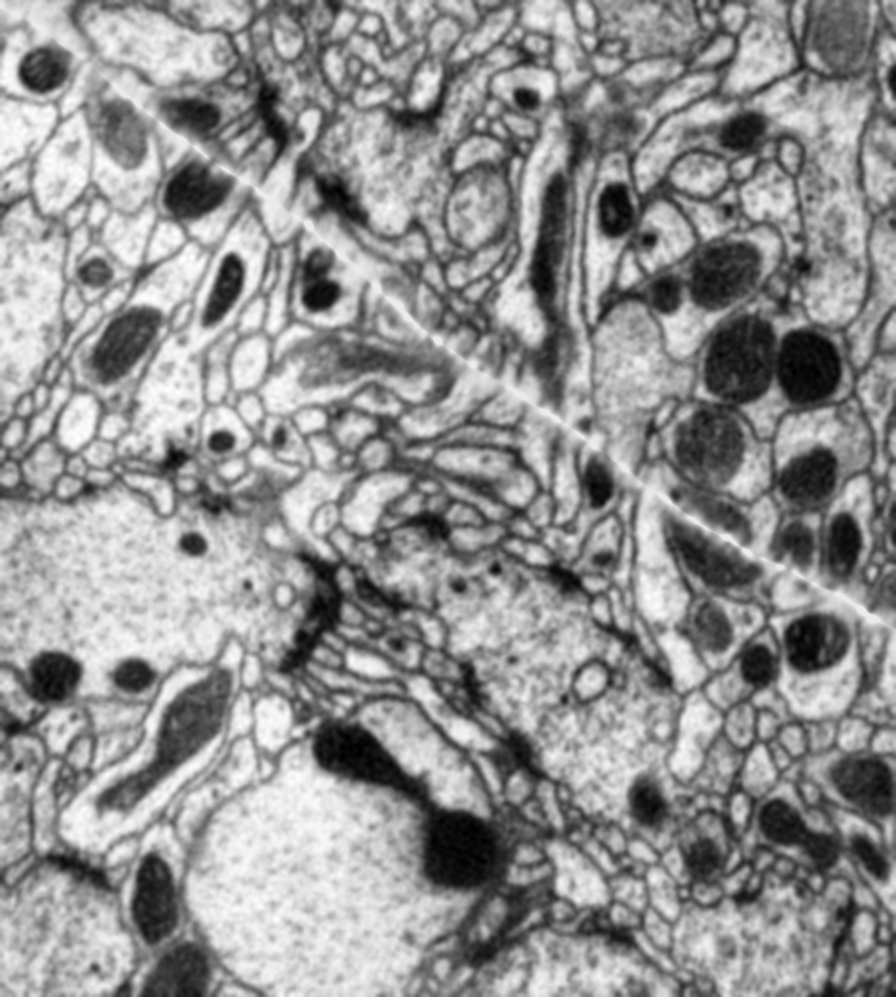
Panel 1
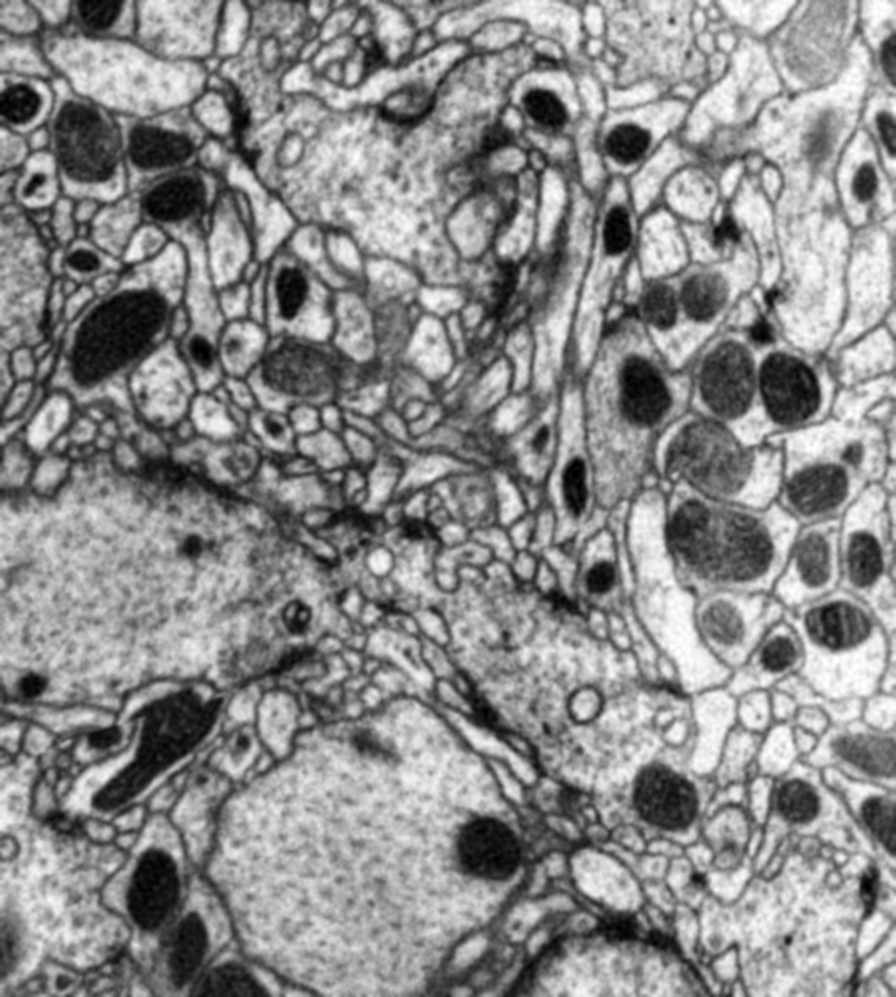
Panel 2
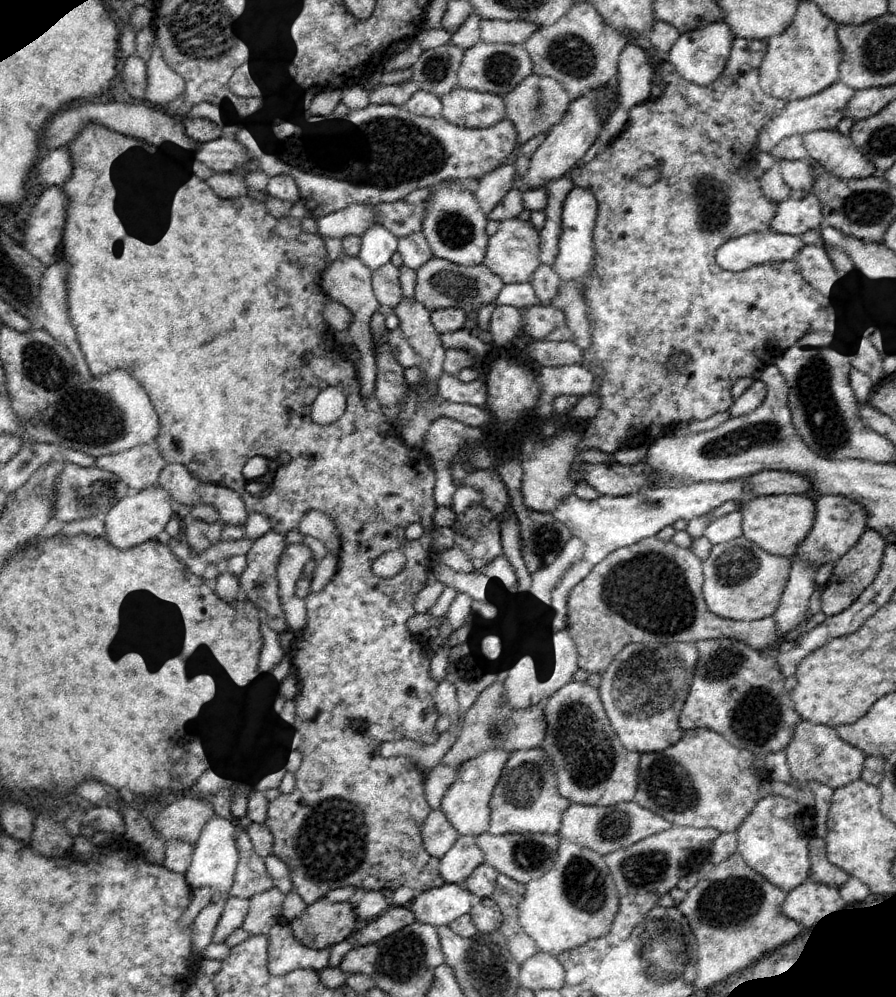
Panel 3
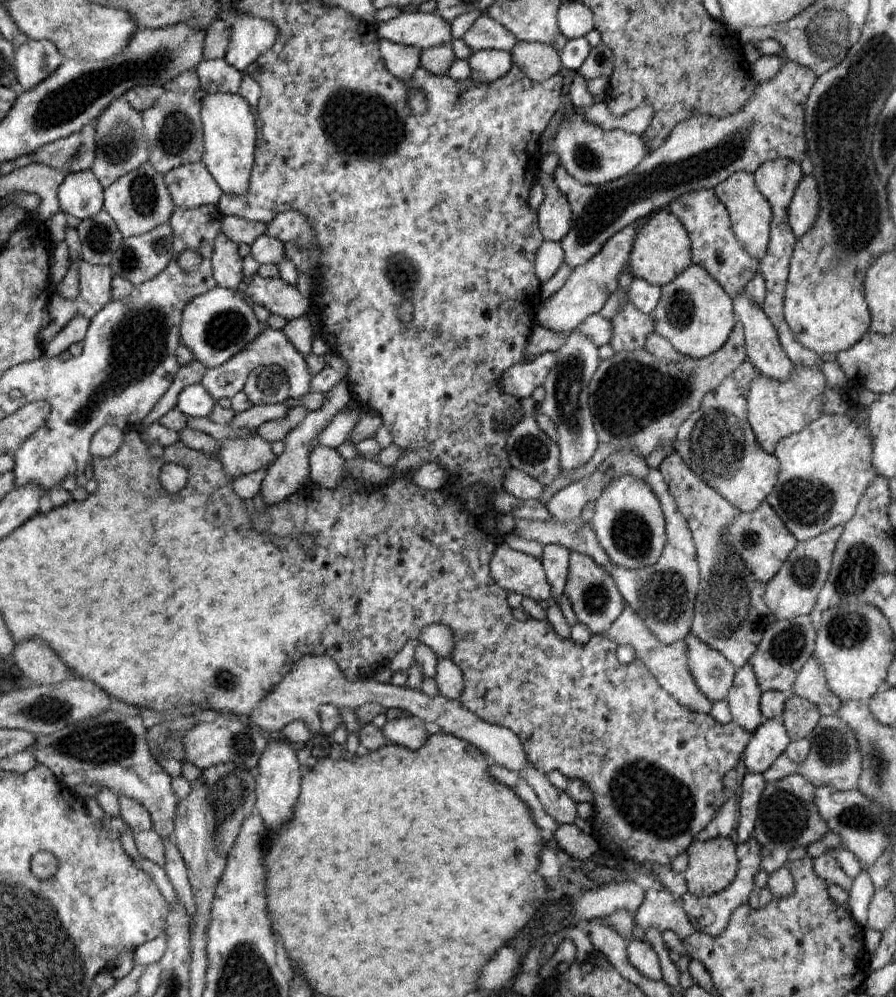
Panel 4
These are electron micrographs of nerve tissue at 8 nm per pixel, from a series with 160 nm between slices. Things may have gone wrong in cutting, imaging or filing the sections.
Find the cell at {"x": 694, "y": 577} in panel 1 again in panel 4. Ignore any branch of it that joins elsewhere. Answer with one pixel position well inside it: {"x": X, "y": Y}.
{"x": 762, "y": 540}

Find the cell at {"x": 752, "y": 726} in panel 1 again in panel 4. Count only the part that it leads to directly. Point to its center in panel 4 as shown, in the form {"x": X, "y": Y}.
{"x": 745, "y": 698}

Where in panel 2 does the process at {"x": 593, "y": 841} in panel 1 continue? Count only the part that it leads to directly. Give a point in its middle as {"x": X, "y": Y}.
{"x": 648, "y": 868}

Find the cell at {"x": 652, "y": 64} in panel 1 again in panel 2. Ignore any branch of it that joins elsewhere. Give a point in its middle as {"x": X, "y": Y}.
{"x": 616, "y": 98}

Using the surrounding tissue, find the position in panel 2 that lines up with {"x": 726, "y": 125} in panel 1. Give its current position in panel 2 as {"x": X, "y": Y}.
{"x": 713, "y": 138}

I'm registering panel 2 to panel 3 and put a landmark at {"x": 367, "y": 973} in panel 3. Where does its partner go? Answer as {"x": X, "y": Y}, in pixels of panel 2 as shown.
{"x": 788, "y": 842}

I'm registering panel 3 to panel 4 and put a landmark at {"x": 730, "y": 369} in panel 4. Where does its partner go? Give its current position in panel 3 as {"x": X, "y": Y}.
{"x": 721, "y": 646}

